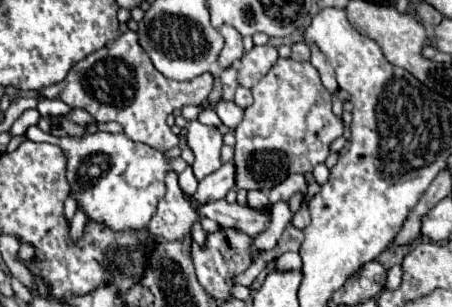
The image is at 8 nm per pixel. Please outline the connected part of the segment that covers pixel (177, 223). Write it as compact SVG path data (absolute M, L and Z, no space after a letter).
M174 171L166 175L166 187L168 191L158 203L158 211L152 217L148 229L166 241L182 241L192 233L192 225L200 219L200 215L192 209L178 187L178 175Z

